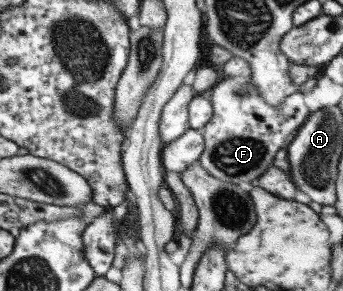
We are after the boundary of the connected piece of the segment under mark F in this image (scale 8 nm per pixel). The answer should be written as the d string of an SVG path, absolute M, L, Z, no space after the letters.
M221 76L210 88L212 114L203 126L204 148L197 163L212 178L239 184L257 179L272 165L275 152L281 148L287 134L304 123L308 115L303 92L288 95L280 105L267 105L251 82L241 83L235 78Z

